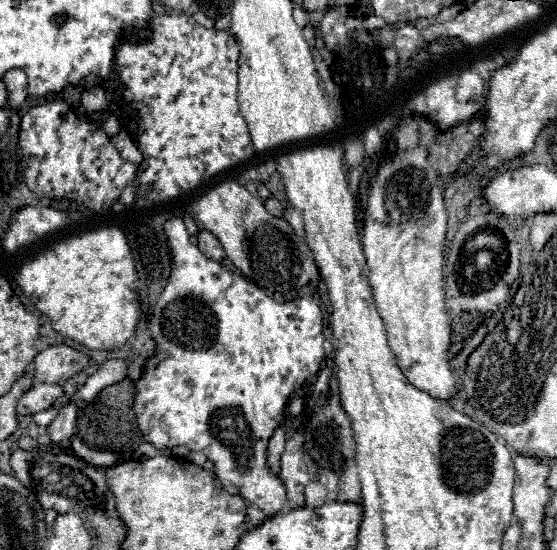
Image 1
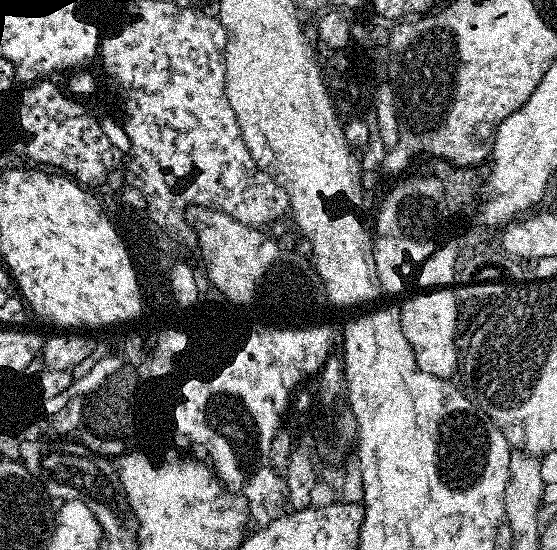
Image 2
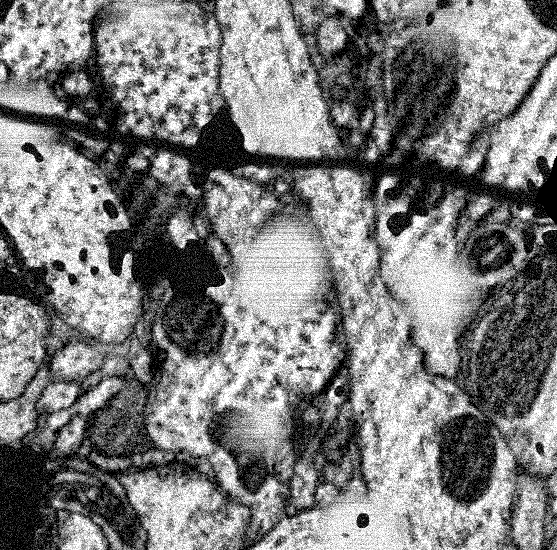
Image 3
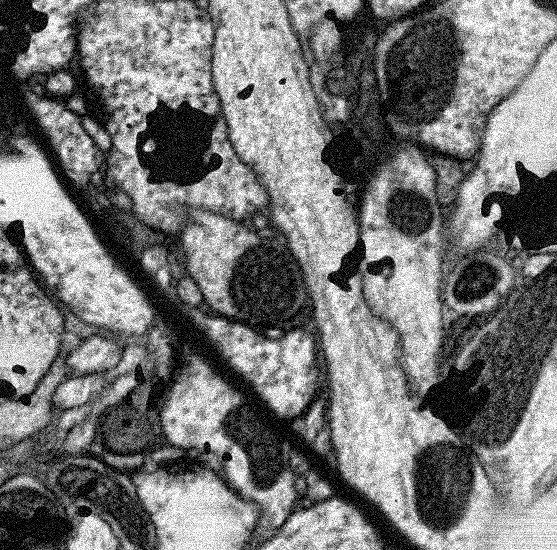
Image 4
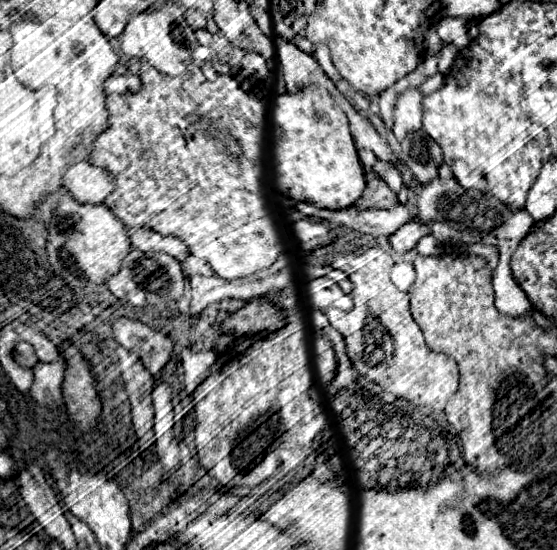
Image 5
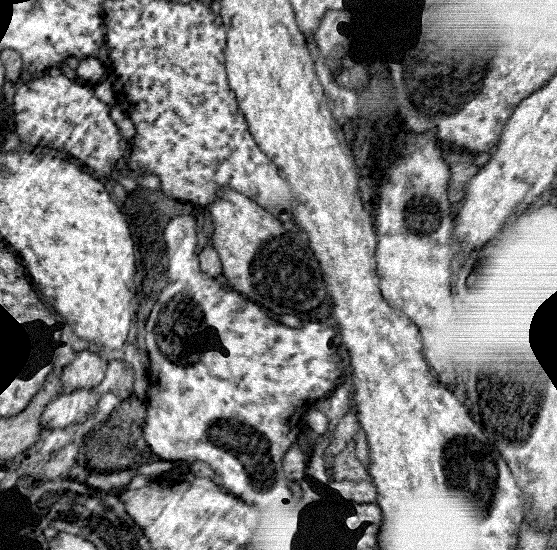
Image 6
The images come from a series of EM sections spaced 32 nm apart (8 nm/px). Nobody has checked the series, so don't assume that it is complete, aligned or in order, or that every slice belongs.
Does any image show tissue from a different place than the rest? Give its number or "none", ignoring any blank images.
5

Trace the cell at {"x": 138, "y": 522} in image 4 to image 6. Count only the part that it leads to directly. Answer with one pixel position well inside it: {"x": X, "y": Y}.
{"x": 72, "y": 510}

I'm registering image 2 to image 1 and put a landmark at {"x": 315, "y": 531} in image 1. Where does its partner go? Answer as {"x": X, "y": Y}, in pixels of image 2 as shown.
{"x": 318, "y": 532}

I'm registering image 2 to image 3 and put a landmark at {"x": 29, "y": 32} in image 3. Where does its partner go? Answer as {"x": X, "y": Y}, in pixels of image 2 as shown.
{"x": 33, "y": 30}

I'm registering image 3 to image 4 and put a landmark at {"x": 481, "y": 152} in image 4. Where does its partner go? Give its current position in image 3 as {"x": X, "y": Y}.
{"x": 483, "y": 169}

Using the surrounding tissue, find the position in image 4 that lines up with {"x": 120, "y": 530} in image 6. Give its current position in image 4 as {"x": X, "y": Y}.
{"x": 133, "y": 513}

